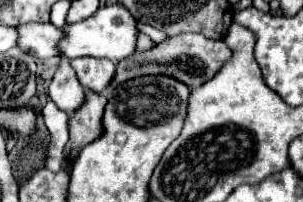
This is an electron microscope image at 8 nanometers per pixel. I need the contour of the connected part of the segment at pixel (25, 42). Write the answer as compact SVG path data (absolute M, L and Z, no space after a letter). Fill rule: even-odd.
M26 23L18 27L18 33L18 47L28 53L32 51L32 55L38 59L54 57L56 43L60 37L64 37L64 31L52 23Z

